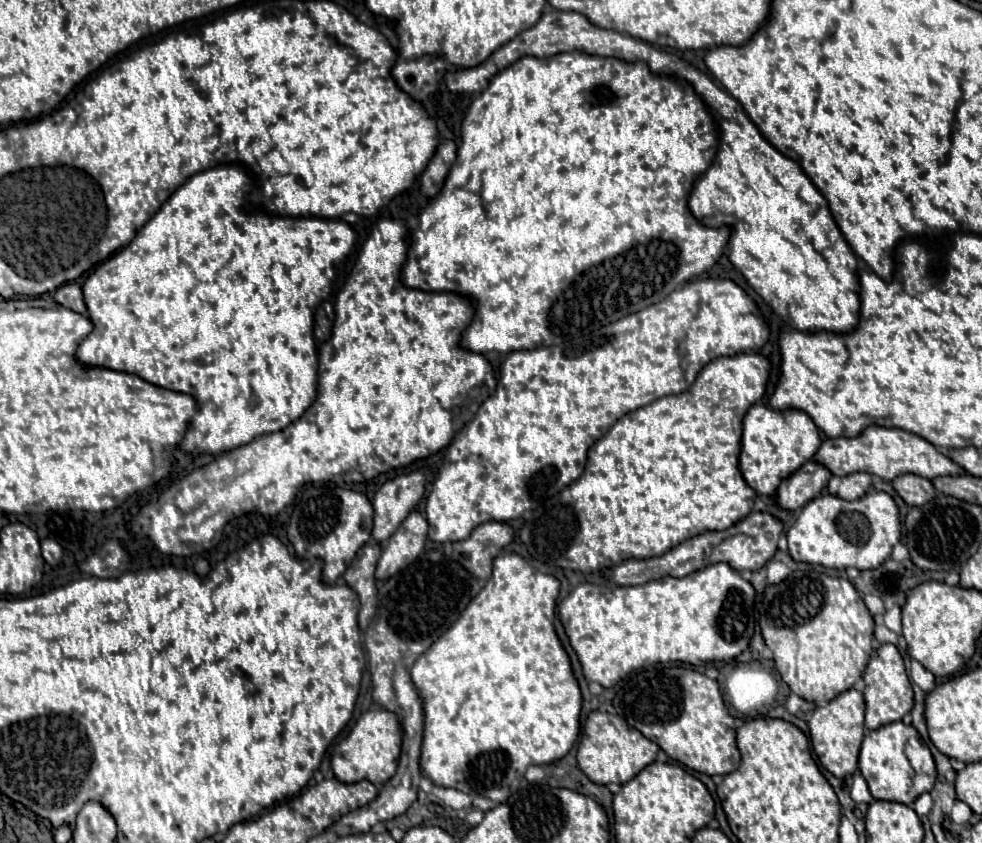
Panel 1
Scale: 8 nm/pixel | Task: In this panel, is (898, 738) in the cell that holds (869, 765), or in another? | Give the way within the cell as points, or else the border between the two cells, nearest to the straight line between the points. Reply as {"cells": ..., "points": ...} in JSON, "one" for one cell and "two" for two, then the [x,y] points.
{"cells":"one","points":[[866,762],[867,749],[896,754]]}

